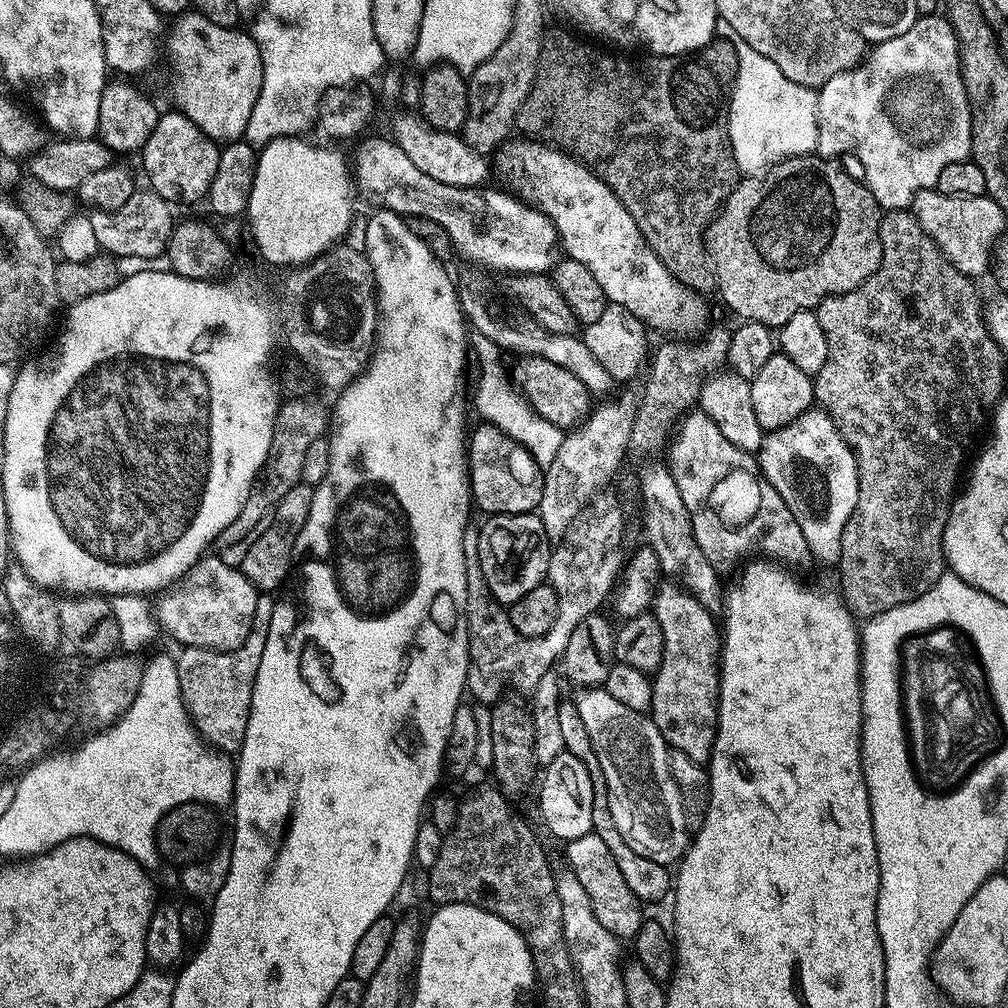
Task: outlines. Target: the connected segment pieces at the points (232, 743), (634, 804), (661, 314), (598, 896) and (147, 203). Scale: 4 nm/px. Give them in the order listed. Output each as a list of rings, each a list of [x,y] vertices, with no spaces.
[[[257,595],[252,629],[241,648],[218,654],[214,648],[184,646],[179,649],[180,656],[175,657],[178,686],[189,713],[194,717],[199,731],[210,741],[211,747],[225,754],[239,753],[244,741],[258,662],[262,662],[262,650],[266,650],[266,634],[270,630],[270,618],[274,618],[277,603],[275,595]]]
[[[603,686],[589,688],[579,693],[574,703],[578,714],[582,714],[582,722],[590,733],[590,742],[594,742],[594,752],[598,754],[598,766],[602,766],[602,774],[606,774],[606,790],[610,802],[610,814],[614,814],[614,826],[622,833],[622,838],[630,842],[633,850],[638,850],[642,858],[650,858],[659,864],[675,865],[687,852],[690,843],[690,821],[684,810],[684,799],[670,774],[668,761],[669,746],[662,738],[658,726],[654,726],[651,715],[630,710],[630,706],[622,706]]]
[[[532,138],[509,139],[500,145],[495,153],[494,172],[500,175],[499,183],[503,185],[509,193],[515,194],[525,204],[531,204],[556,228],[559,247],[564,247],[563,255],[569,260],[582,262],[598,278],[598,286],[602,286],[602,294],[606,294],[609,304],[617,304],[630,314],[634,314],[649,329],[657,328],[660,332],[669,332],[669,337],[676,338],[680,328],[684,332],[696,332],[699,328],[707,329],[708,324],[708,304],[701,293],[690,290],[650,250],[646,238],[642,238],[642,230],[630,218],[626,206],[612,193],[601,180],[596,177],[589,168],[581,164],[577,157],[544,142],[537,142]]]
[[[593,831],[587,832],[582,838],[567,841],[568,862],[570,870],[575,873],[578,882],[582,882],[582,890],[590,898],[590,904],[598,922],[621,938],[634,938],[646,919],[642,901],[626,886],[626,878],[622,878],[622,870],[618,870],[618,862],[614,862],[614,854],[602,838],[598,838]]]
[[[138,190],[126,201],[126,206],[113,212],[93,211],[91,218],[94,234],[105,253],[116,258],[129,256],[152,259],[156,255],[167,253],[168,239],[174,227],[172,212],[173,205],[163,200],[156,192]]]

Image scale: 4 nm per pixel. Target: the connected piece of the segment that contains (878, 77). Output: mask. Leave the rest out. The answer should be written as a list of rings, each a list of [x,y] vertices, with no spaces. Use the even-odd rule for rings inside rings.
[[[933,14],[920,16],[906,34],[898,38],[881,40],[876,48],[867,55],[866,63],[857,68],[851,68],[845,72],[834,74],[818,89],[816,98],[816,121],[818,122],[818,138],[816,139],[816,152],[825,158],[843,157],[843,152],[853,152],[860,163],[862,179],[868,189],[874,194],[874,198],[884,210],[908,210],[912,207],[912,199],[921,188],[935,188],[938,182],[938,174],[946,170],[950,162],[962,162],[969,159],[972,154],[972,110],[968,102],[968,95],[964,89],[964,79],[960,73],[960,45],[956,42],[956,31],[952,28],[947,15]]]

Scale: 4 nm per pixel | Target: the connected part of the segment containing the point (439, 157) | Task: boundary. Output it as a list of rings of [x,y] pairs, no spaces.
[[[404,110],[401,116],[392,120],[391,139],[402,150],[406,150],[406,158],[422,170],[422,174],[430,174],[430,178],[438,178],[438,182],[446,182],[450,186],[466,186],[475,188],[483,185],[490,176],[490,164],[485,157],[464,145],[463,139],[454,132],[440,132],[428,125],[423,116],[412,110]]]

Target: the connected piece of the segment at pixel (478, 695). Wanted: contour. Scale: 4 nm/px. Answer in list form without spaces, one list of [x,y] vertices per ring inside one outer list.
[[[601,494],[590,501],[580,511],[568,535],[552,549],[547,579],[558,594],[558,618],[554,618],[554,626],[541,636],[523,636],[514,630],[507,607],[492,597],[490,586],[482,574],[478,558],[479,531],[472,526],[464,531],[462,546],[466,558],[466,590],[462,595],[468,617],[470,661],[466,688],[473,701],[495,705],[507,693],[504,692],[507,688],[535,693],[542,674],[553,671],[552,663],[563,657],[566,642],[570,642],[570,634],[574,634],[578,622],[587,616],[597,615],[603,609],[600,607],[604,599],[613,595],[614,583],[622,570],[620,546],[624,542],[624,510],[614,497],[607,495]]]

